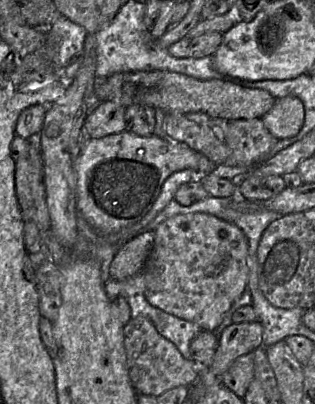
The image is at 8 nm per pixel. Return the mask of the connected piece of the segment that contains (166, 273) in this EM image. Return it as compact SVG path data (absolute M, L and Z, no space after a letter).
M206 213L178 214L163 221L155 230L155 242L142 270L146 300L169 314L215 332L233 303L247 290L248 240L235 224Z

